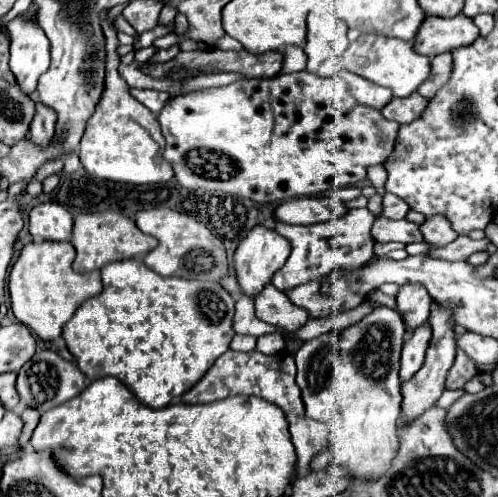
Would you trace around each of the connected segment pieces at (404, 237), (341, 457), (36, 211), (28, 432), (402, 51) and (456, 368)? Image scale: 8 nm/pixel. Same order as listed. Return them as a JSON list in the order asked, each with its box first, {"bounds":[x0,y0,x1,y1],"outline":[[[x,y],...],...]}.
[{"bounds":[371,217,422,245],"outline":[[[376,217],[374,219],[371,235],[378,242],[401,242],[405,245],[414,242],[422,242],[422,233],[418,229],[418,225],[400,219],[400,221],[392,221],[386,217]]]},{"bounds":[294,307,404,481],"outline":[[[376,307],[372,315],[362,321],[342,329],[324,333],[312,341],[306,341],[302,349],[294,355],[298,377],[296,383],[302,391],[302,401],[306,407],[306,417],[330,425],[328,449],[332,451],[332,463],[336,463],[346,475],[360,481],[378,481],[382,473],[392,465],[394,453],[398,453],[398,419],[400,419],[400,349],[404,343],[404,323],[392,307]]]},{"bounds":[30,203,72,241],"outline":[[[38,203],[30,211],[30,233],[34,239],[68,241],[72,233],[72,215],[58,203]]]},{"bounds":[20,409,40,447],"outline":[[[26,409],[24,413],[22,413],[22,419],[24,419],[24,435],[20,437],[20,445],[24,447],[28,441],[30,441],[30,437],[32,437],[32,431],[36,429],[36,425],[38,425],[38,421],[40,421],[40,413],[36,413],[34,409]]]},{"bounds":[342,35,430,97],"outline":[[[360,35],[344,51],[342,67],[376,85],[392,89],[394,97],[408,97],[430,75],[430,57],[416,53],[412,49],[412,41],[398,41],[398,39],[376,37],[376,35]]]},{"bounds":[446,351,478,389],"outline":[[[458,351],[456,361],[454,361],[454,365],[448,373],[448,379],[446,379],[448,389],[462,387],[466,381],[470,381],[470,377],[474,377],[474,373],[478,373],[476,365],[470,361],[470,357],[466,357],[462,351]]]}]

